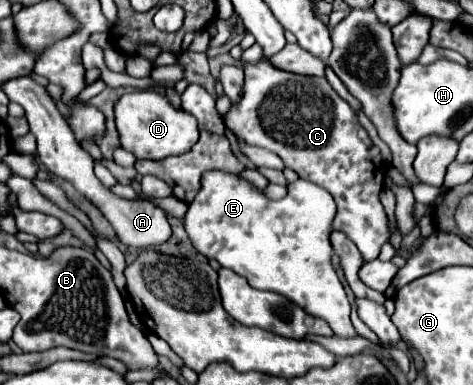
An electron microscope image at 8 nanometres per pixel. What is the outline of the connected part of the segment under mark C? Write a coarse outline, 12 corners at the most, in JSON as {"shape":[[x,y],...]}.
{"shape":[[244,63],[224,125],[336,201],[364,261],[384,165],[324,77]]}

